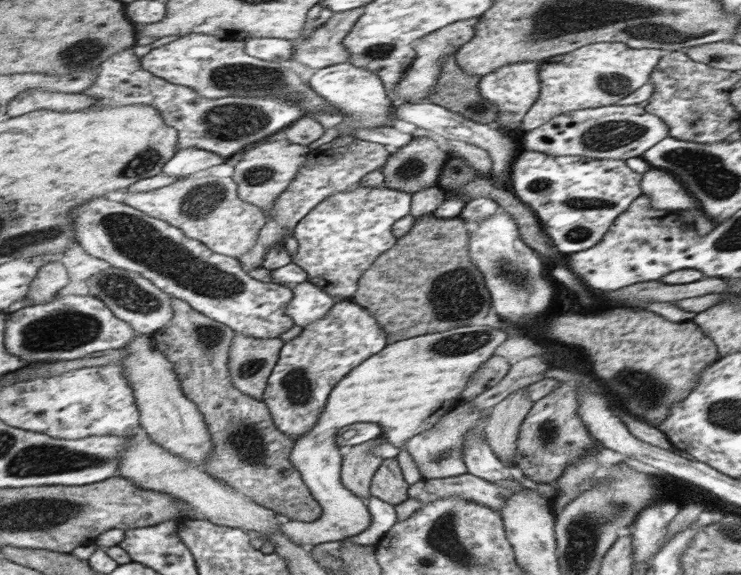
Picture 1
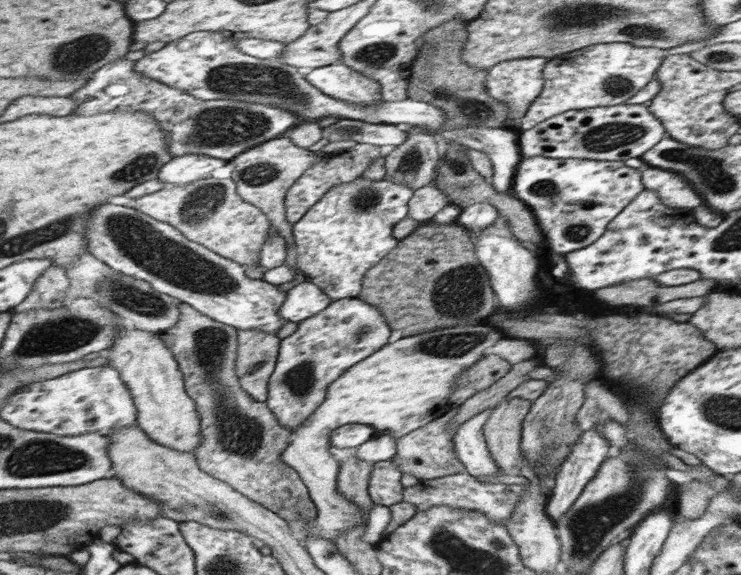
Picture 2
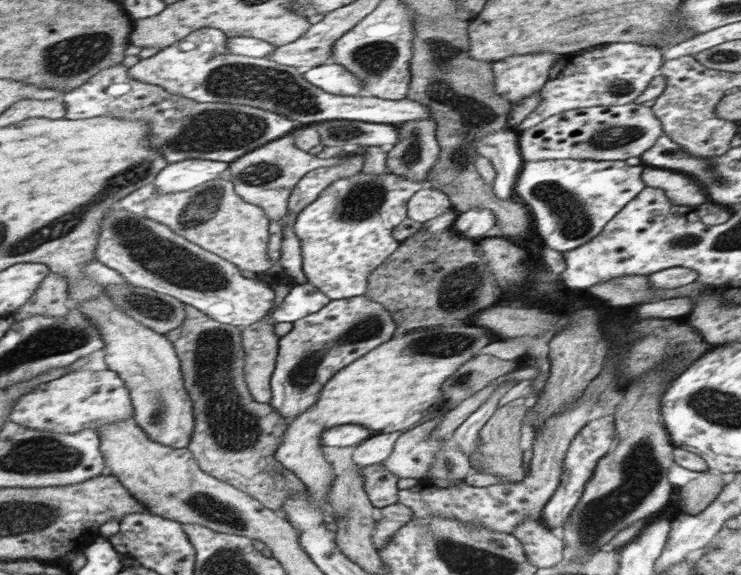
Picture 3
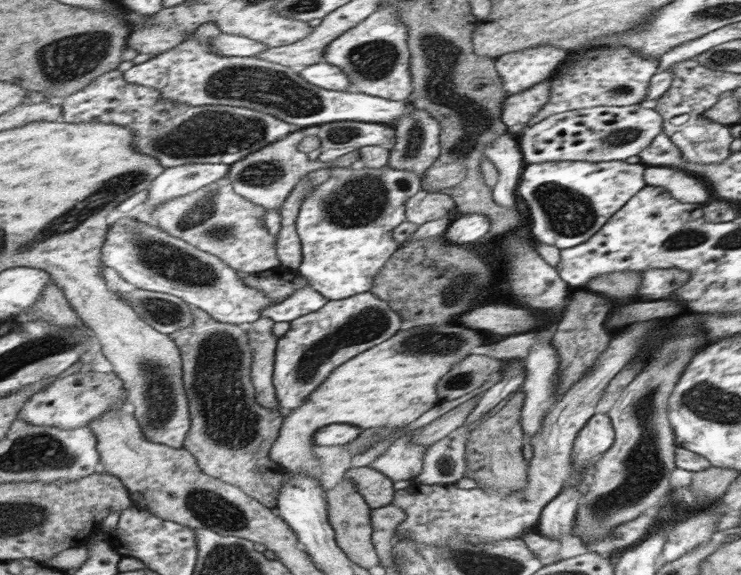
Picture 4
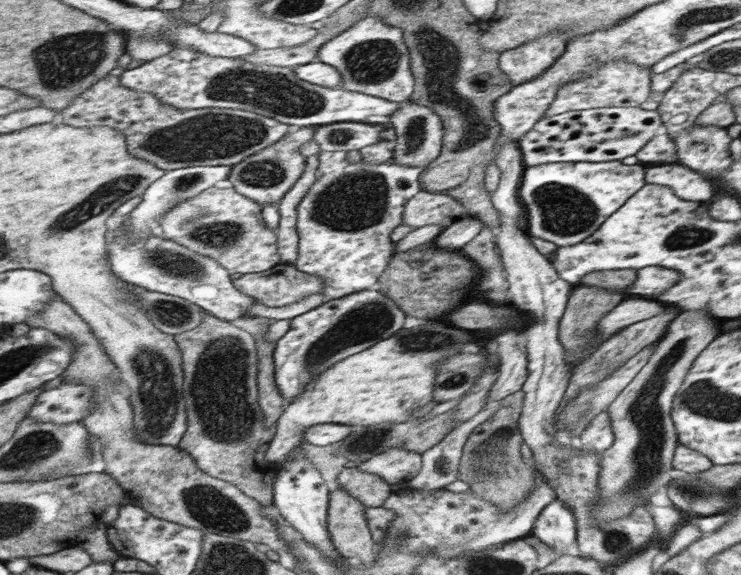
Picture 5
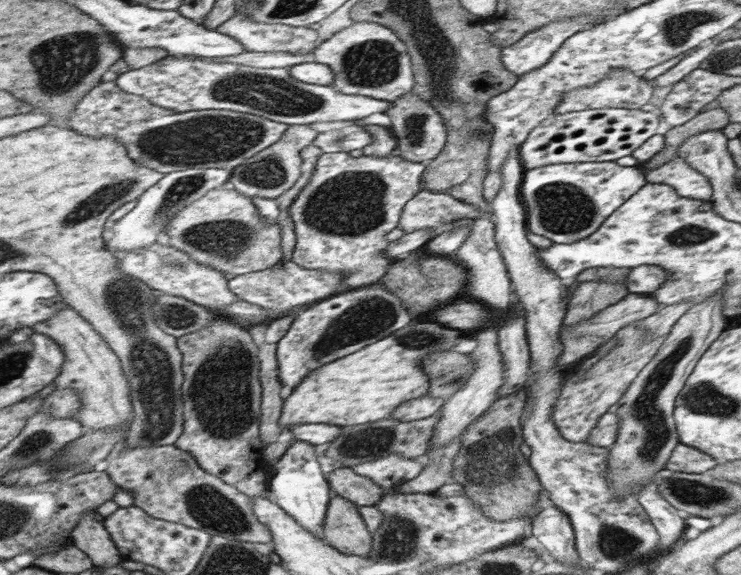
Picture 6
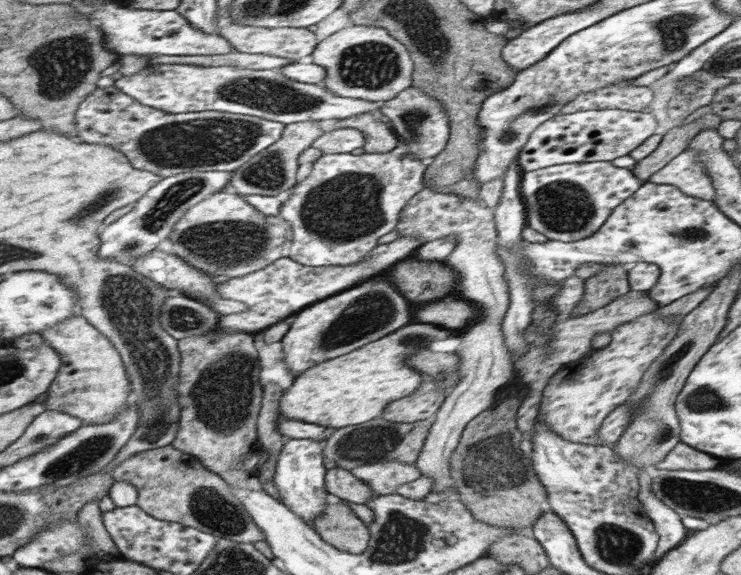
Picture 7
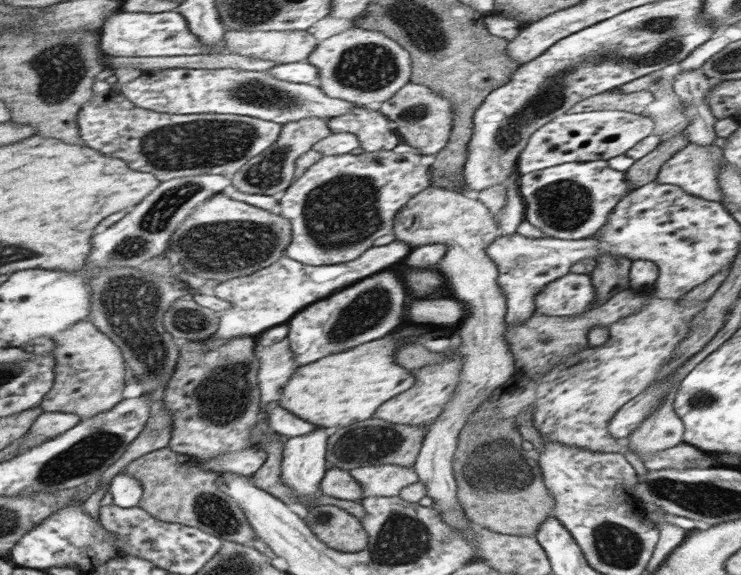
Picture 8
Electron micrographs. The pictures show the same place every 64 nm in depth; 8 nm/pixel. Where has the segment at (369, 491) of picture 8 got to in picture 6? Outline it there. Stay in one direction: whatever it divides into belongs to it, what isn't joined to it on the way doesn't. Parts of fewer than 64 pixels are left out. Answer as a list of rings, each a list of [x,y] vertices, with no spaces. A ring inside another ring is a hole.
[[[396,453],[353,467],[354,472],[360,476],[367,476],[379,484],[386,490],[386,494],[394,492],[401,484],[416,479],[423,468],[420,458],[411,459]]]

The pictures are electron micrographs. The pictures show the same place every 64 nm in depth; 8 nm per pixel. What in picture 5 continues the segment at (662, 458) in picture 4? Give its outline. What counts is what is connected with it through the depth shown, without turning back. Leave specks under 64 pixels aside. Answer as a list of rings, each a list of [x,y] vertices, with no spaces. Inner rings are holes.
[[[706,310],[682,312],[670,328],[670,336],[657,344],[644,370],[613,400],[607,413],[611,419],[614,439],[612,446],[601,454],[600,502],[597,520],[606,523],[621,516],[628,516],[655,492],[664,482],[654,480],[660,472],[672,470],[673,456],[676,454],[677,427],[673,423],[674,398],[679,394],[686,375],[689,374],[697,356],[720,334],[720,324]]]

